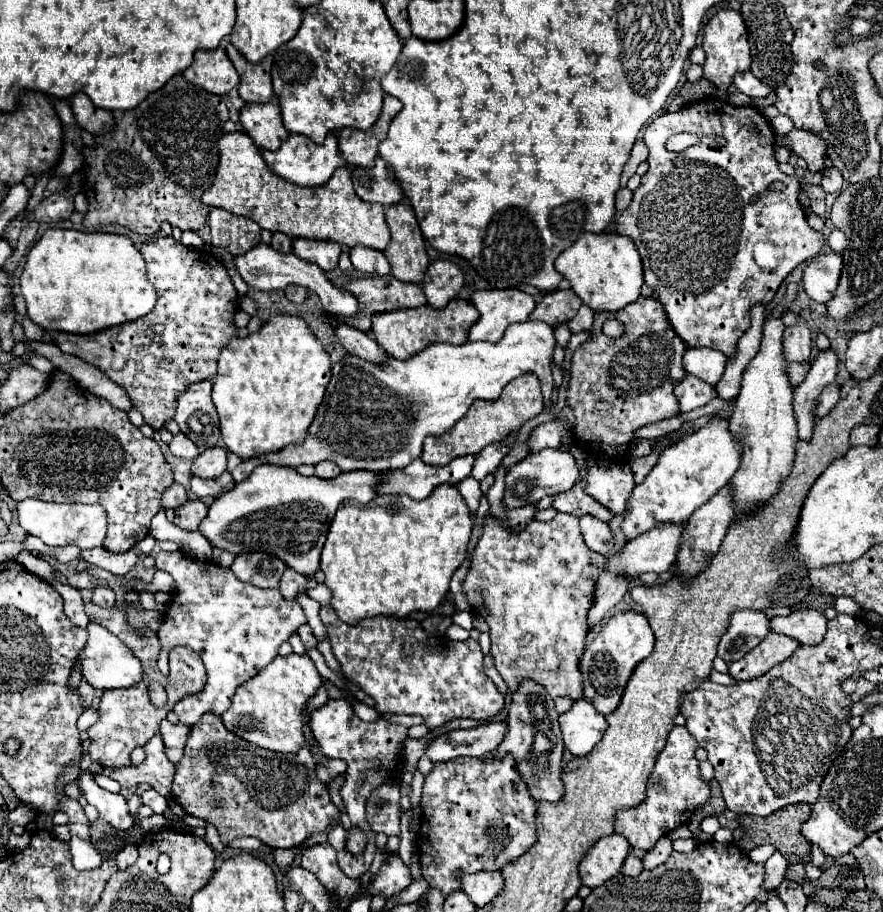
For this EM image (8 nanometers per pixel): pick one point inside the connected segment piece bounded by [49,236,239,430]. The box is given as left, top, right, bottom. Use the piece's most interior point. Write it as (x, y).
(155, 358)

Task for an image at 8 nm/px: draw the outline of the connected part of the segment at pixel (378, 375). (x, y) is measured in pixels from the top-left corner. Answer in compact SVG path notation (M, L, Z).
M527 320L521 324L511 324L505 330L505 336L501 342L465 342L461 346L453 344L433 344L427 346L423 352L411 356L409 360L395 360L389 358L387 364L375 366L371 362L363 362L357 356L345 356L341 362L333 366L333 376L327 386L323 404L317 410L317 416L313 420L313 426L309 426L307 438L303 444L285 446L281 452L257 456L251 460L243 460L233 472L233 482L245 480L253 468L261 464L277 464L287 468L297 468L301 464L319 464L321 460L331 460L339 464L343 472L355 472L355 470L371 470L381 472L391 468L391 458L419 458L425 436L431 434L443 434L447 432L465 412L471 408L475 400L497 400L501 396L501 390L511 382L513 378L533 372L537 374L541 382L544 410L550 410L553 406L551 392L553 392L553 376L551 376L551 362L555 352L555 336L553 326L537 320Z

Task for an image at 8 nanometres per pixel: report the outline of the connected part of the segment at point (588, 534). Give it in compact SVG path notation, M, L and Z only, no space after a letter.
M583 516L581 518L581 534L583 534L587 548L591 548L593 552L607 556L613 550L615 540L613 540L613 532L607 522L601 522L593 516Z

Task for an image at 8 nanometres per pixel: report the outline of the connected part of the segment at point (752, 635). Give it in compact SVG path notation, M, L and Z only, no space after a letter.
M737 610L731 616L729 630L719 642L719 658L723 658L727 664L743 658L747 652L759 646L769 632L769 618L763 610Z

